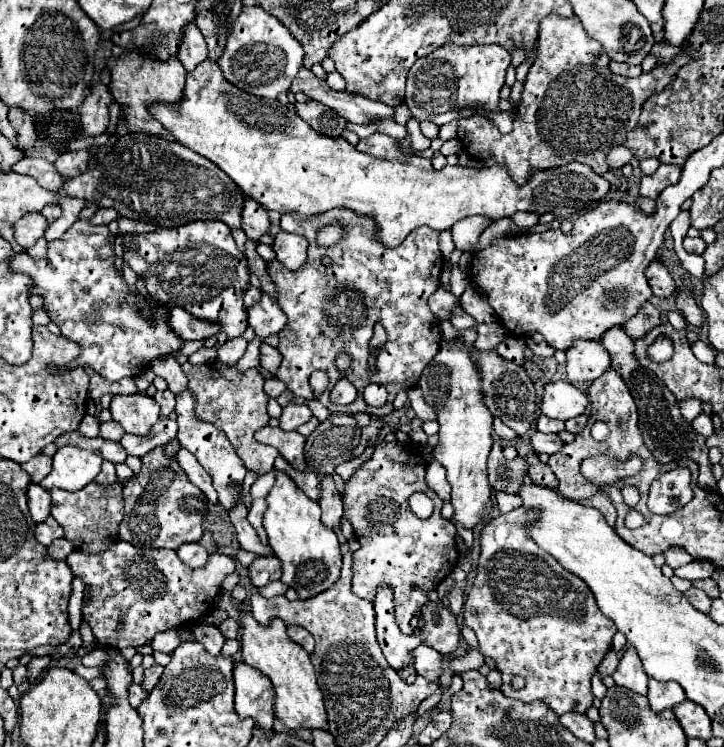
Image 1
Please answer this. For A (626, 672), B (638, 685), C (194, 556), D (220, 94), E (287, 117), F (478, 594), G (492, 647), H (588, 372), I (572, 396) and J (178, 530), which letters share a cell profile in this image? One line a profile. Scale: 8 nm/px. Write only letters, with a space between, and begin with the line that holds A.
A B
C
D E
F G
H
I
J

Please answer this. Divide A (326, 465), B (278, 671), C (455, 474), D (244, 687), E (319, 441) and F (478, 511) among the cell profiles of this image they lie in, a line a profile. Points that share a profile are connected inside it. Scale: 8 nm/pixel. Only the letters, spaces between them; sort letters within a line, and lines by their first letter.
A E
B
C F
D

